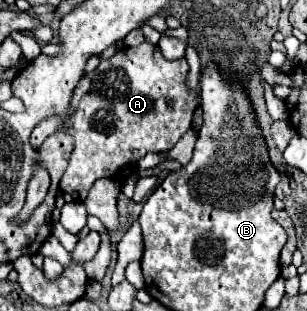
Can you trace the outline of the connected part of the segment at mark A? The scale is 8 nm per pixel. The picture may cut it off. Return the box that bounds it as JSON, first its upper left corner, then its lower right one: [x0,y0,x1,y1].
[60,42,196,200]

